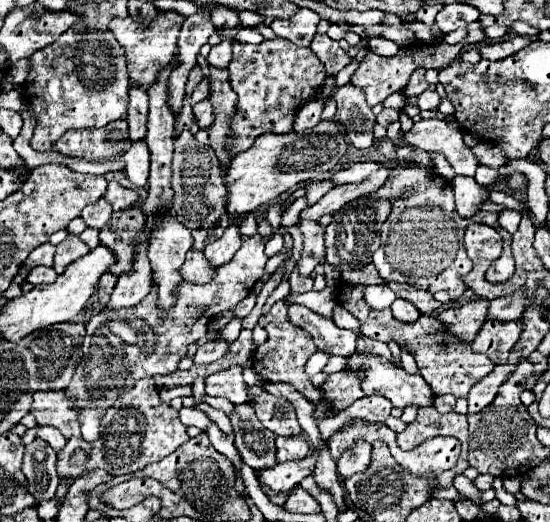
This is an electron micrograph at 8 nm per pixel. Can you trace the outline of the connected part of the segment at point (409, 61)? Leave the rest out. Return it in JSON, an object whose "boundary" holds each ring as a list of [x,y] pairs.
{"boundary":[[[479,21],[471,23],[471,25],[467,27],[467,31],[469,31],[467,37],[465,37],[461,43],[457,43],[457,45],[447,45],[447,43],[441,41],[437,47],[429,47],[429,45],[417,41],[417,43],[409,45],[409,47],[403,47],[401,53],[397,53],[397,55],[393,55],[393,57],[381,57],[381,55],[377,55],[377,53],[373,53],[373,51],[367,51],[367,55],[365,55],[363,61],[359,63],[357,71],[351,75],[351,85],[355,85],[357,89],[363,91],[365,101],[367,101],[369,107],[373,107],[373,105],[377,105],[377,103],[383,103],[385,97],[389,97],[389,95],[395,93],[395,91],[401,91],[403,85],[407,85],[407,77],[409,77],[417,67],[443,69],[443,67],[447,67],[447,65],[461,53],[461,49],[463,49],[465,45],[485,41],[483,25],[481,25]]]}

